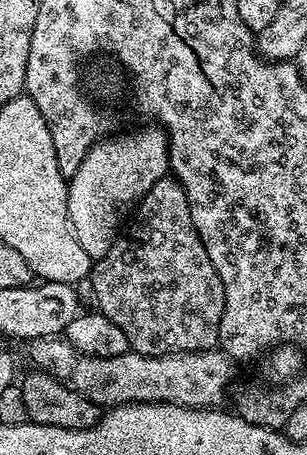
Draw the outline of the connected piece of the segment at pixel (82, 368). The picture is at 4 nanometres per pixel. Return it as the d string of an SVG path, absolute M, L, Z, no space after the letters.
M66 338L34 341L36 369L50 372L86 400L100 406L116 404L176 404L182 408L217 408L227 396L236 365L222 350L178 352L172 356L142 356L128 350L117 358L82 356Z

